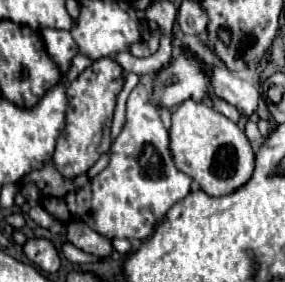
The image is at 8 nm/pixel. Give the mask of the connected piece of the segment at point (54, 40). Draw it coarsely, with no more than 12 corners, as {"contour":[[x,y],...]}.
{"contour":[[41,30],[47,54],[61,72],[71,68],[79,48],[71,32]]}

